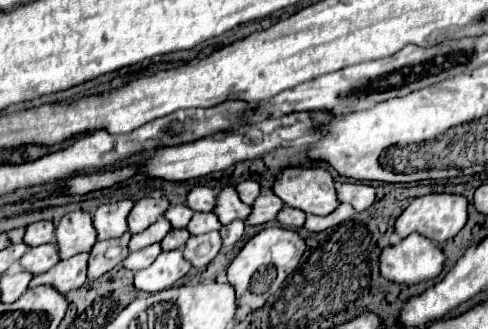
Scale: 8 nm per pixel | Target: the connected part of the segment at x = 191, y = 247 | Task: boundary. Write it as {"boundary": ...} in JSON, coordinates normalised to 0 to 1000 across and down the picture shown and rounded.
{"boundary":[[[430,705],[430,711],[414,711],[414,717],[389,717],[389,729],[377,748],[373,778],[398,815],[418,815],[422,802],[430,802],[443,784],[451,754],[455,754],[451,705]]]}

